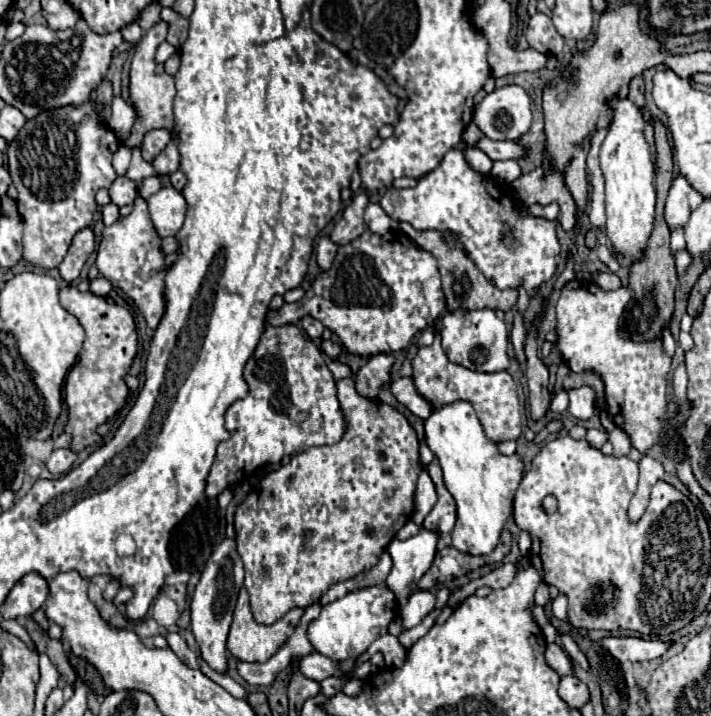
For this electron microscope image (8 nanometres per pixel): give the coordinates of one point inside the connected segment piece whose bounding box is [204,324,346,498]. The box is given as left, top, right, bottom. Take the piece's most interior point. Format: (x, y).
(306, 412)

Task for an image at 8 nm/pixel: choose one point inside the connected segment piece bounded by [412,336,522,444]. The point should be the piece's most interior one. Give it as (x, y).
(494, 398)

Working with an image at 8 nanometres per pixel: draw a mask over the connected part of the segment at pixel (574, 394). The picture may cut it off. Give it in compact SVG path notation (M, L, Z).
M582 386L576 390L570 390L570 404L568 404L568 412L578 418L578 420L588 420L592 418L592 414L596 412L594 408L594 390L590 386Z

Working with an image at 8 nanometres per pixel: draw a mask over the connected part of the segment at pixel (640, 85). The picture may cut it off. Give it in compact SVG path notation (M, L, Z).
M636 76L632 82L630 82L630 100L638 106L638 108L644 108L646 100L644 100L644 80L642 76Z

